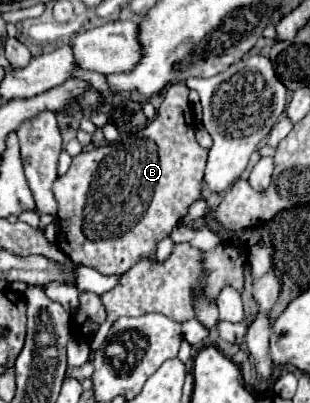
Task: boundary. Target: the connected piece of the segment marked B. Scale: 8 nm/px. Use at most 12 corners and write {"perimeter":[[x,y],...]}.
{"perimeter":[[186,84],[54,182],[56,244],[124,274],[202,196]]}

